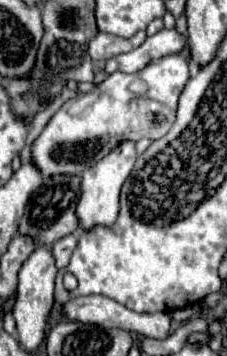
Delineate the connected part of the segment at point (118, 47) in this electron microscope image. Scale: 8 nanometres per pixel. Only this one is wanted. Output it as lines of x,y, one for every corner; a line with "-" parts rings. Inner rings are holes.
98,32
98,36
90,42
90,56
96,62
108,60
112,56
118,56
118,54
138,48
144,40
146,40
146,32
138,32
132,38
120,38
120,36
110,36
110,34

